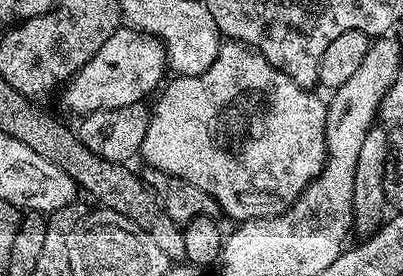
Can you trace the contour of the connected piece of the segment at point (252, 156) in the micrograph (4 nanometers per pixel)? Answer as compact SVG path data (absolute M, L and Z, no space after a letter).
M226 40L221 46L219 55L215 59L215 63L211 63L211 67L207 67L207 71L203 71L199 75L191 75L190 77L174 76L173 82L169 86L166 84L160 90L161 98L157 101L157 106L152 106L152 117L163 117L165 125L169 121L177 121L179 113L193 113L197 117L213 117L213 125L209 123L209 127L215 127L215 117L219 115L221 121L221 137L146 137L141 144L140 156L145 157L145 165L170 173L171 175L179 175L179 179L187 179L187 183L195 183L195 187L199 187L199 191L207 191L207 195L211 195L217 201L218 210L222 214L226 213L229 217L234 217L234 222L240 223L248 221L250 217L260 217L262 215L272 215L274 213L284 213L290 205L296 201L311 181L314 181L321 169L325 166L325 128L327 127L327 105L324 100L320 101L316 97L316 92L299 87L299 83L295 83L283 71L279 71L271 63L267 63L267 59L263 59L261 53L256 53L254 49L248 45L242 45L239 41Z

